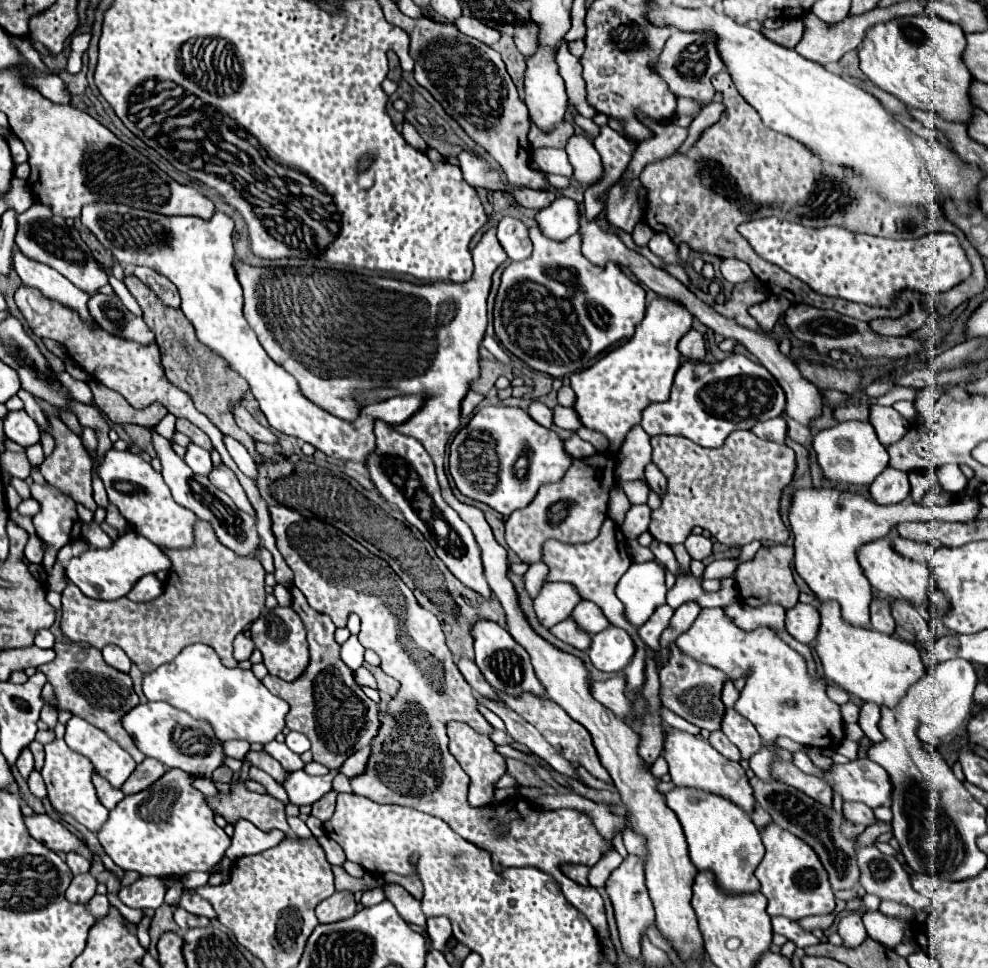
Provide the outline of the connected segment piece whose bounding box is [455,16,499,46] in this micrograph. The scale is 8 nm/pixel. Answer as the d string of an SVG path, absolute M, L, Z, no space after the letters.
M459 16L459 18L455 20L455 26L457 26L465 36L471 36L471 38L487 44L487 46L491 46L491 44L495 44L495 42L499 40L499 32L493 30L493 28L489 28L489 26L485 26L485 24L479 22L477 18Z

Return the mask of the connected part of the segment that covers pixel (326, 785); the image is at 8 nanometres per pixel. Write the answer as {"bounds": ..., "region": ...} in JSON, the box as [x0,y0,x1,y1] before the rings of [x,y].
{"bounds":[283,770,335,804],"region":[[[297,770],[291,772],[283,788],[287,790],[287,796],[293,804],[313,804],[331,790],[333,776],[335,772],[329,772],[327,776],[309,776],[305,770]]]}

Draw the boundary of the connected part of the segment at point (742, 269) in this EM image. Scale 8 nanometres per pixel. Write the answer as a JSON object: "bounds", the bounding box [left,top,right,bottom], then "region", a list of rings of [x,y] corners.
{"bounds":[721,258,757,284],"region":[[[731,258],[721,262],[721,274],[731,284],[739,284],[739,282],[747,282],[747,280],[757,280],[755,274],[751,274],[751,268],[747,264],[743,264],[741,260],[731,260]]]}

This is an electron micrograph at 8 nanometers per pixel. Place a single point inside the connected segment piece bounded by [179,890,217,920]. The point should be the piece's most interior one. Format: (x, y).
(193, 903)

